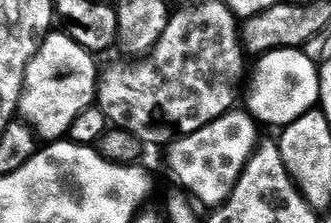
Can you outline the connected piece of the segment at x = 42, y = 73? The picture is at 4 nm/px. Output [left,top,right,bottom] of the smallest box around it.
[18,31,88,142]

